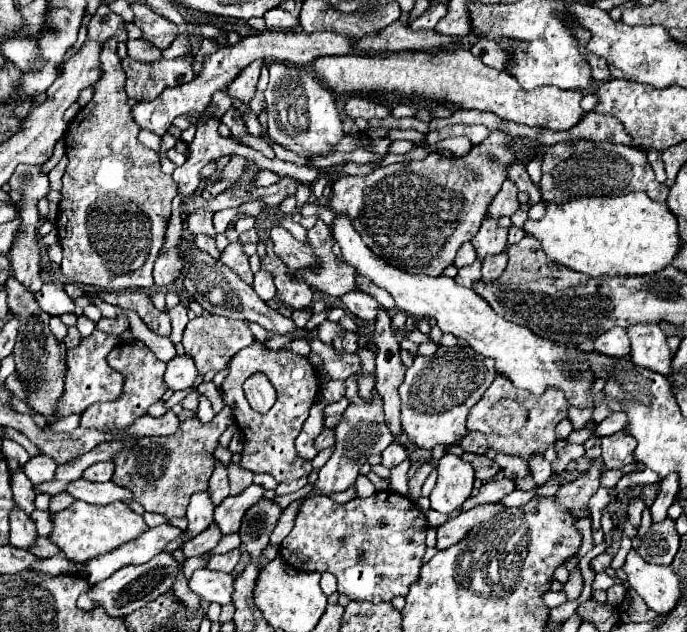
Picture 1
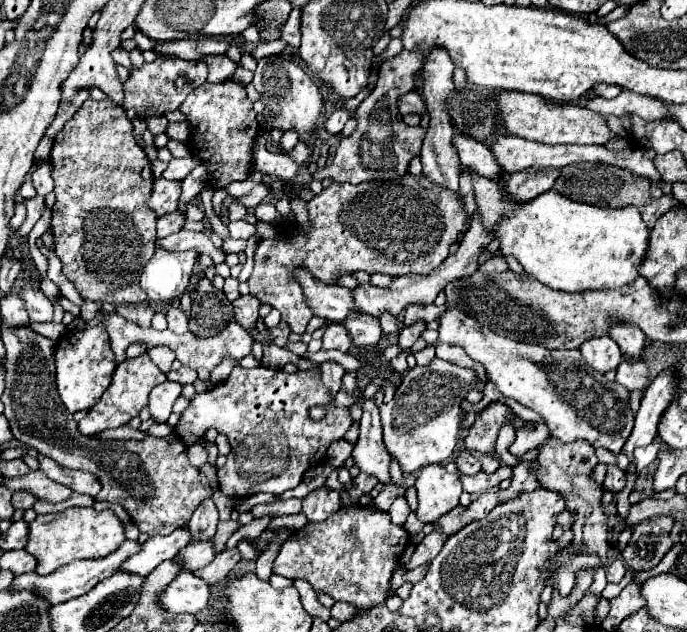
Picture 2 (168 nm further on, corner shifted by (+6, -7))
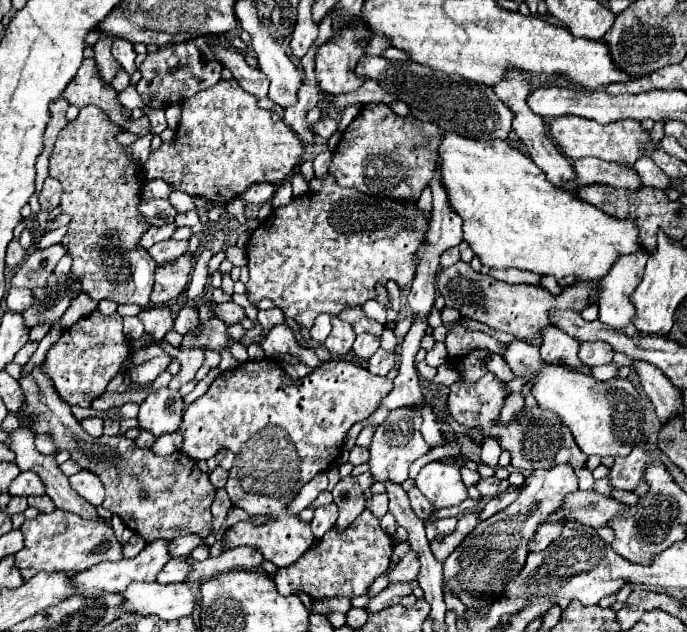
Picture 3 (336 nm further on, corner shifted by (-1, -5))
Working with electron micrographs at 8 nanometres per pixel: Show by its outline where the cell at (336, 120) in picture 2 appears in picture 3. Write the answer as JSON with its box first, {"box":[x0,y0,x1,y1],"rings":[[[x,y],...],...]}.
{"box":[312,117,338,139],"rings":[[[326,117],[326,119],[318,121],[318,123],[312,127],[312,131],[318,133],[322,139],[330,139],[330,137],[334,135],[334,131],[338,131],[338,121]]]}

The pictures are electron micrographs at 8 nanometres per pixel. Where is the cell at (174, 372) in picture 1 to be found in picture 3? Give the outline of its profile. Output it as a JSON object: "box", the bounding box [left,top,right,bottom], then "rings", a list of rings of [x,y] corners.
{"box":[140,389,184,435],"rings":[[[158,389],[148,395],[148,399],[140,405],[140,427],[148,429],[156,435],[172,433],[180,427],[184,413],[184,403],[178,391]]]}

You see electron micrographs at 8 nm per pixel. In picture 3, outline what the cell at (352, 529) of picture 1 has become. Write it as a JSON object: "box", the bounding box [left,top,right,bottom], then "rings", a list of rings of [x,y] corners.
{"box":[274,509,394,599],"rings":[[[364,509],[344,531],[336,527],[330,529],[322,539],[318,539],[312,549],[308,549],[298,561],[282,567],[274,575],[274,583],[282,595],[306,591],[314,599],[322,597],[360,597],[368,593],[368,587],[380,577],[388,565],[394,551],[392,537],[380,527],[380,519],[372,511]]]}

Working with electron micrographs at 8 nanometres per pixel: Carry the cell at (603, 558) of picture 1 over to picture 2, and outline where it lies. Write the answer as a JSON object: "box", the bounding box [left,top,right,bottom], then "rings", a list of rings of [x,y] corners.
{"box":[589,568,608,596],"rings":[[[599,568],[593,577],[593,582],[590,586],[589,591],[596,596],[601,596],[601,592],[606,587],[607,583],[608,582],[606,579],[606,568]]]}

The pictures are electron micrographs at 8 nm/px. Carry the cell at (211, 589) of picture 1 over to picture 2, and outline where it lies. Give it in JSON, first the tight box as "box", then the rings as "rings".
{"box":[157,571,211,613],"rings":[[[179,571],[175,581],[169,583],[157,599],[159,607],[169,613],[201,613],[211,603],[209,587],[203,579],[189,571]]]}

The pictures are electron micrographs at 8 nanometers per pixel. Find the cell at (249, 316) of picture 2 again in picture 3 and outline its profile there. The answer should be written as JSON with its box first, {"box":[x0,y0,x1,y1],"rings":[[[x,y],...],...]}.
{"box":[214,301,246,323],"rings":[[[228,301],[228,303],[222,303],[222,305],[218,305],[216,307],[216,311],[214,311],[216,315],[220,315],[226,323],[242,323],[244,319],[246,319],[246,311],[240,307],[240,305],[236,305],[234,301]]]}

